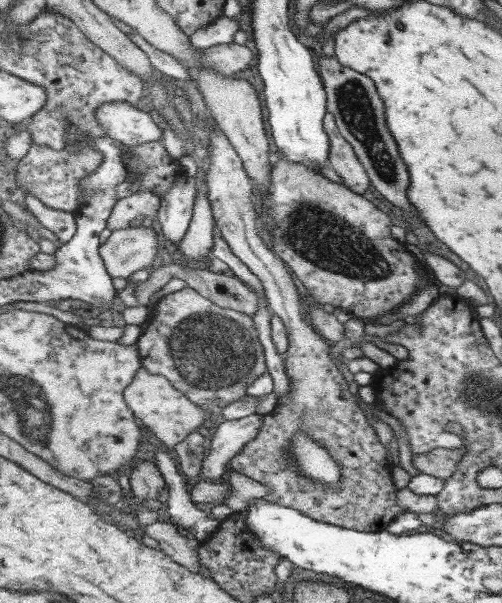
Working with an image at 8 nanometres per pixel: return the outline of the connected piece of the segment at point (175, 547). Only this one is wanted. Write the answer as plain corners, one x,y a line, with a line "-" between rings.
171,521
155,522
142,528
144,534
160,542
160,548
175,562
181,563
193,574
205,574
199,556
200,541
196,537
189,539
179,532
176,524

